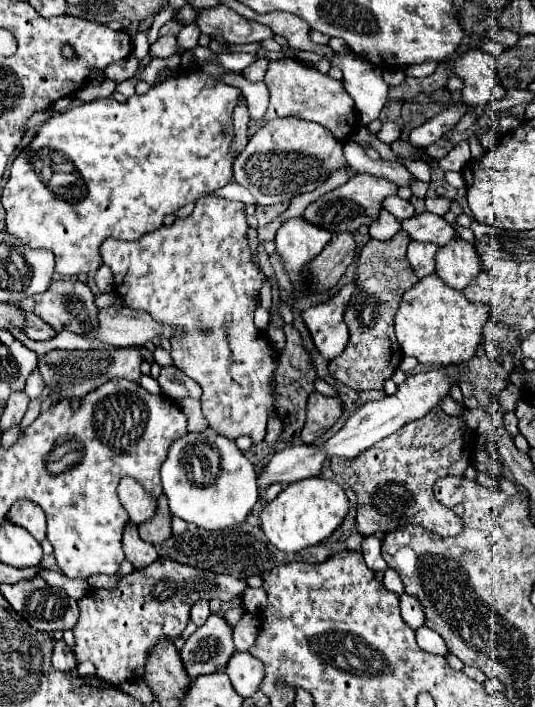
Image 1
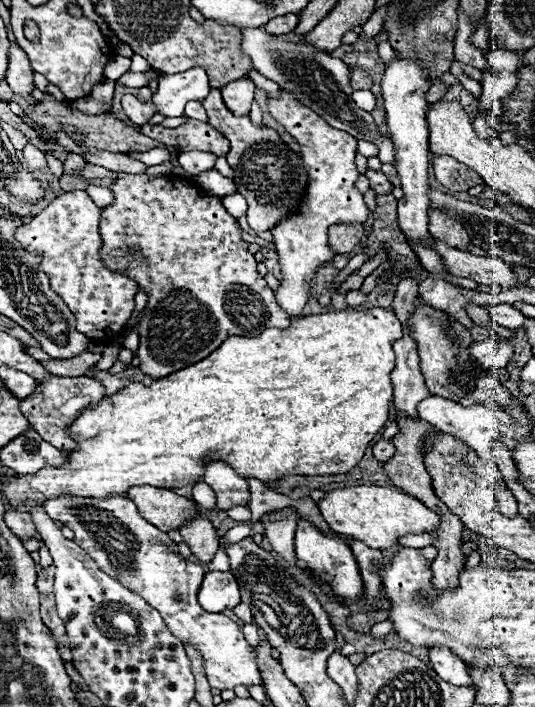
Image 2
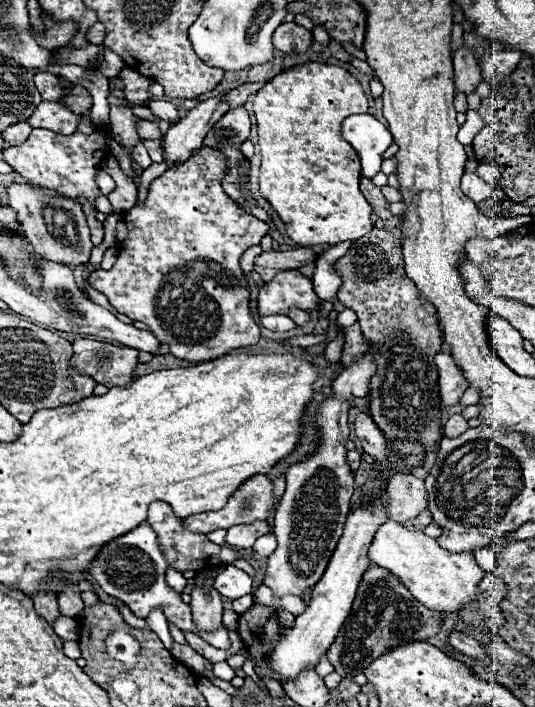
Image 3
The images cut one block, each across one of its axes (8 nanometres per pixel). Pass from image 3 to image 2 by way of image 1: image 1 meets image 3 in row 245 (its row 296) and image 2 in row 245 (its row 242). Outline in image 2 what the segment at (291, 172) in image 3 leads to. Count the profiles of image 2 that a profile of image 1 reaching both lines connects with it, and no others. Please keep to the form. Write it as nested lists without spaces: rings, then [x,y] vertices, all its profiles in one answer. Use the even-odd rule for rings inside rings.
[[[280,90],[278,98],[268,96],[268,112],[300,144],[300,158],[308,174],[308,188],[304,190],[300,212],[272,228],[278,262],[284,272],[284,280],[276,290],[276,300],[290,316],[298,316],[308,302],[314,272],[334,258],[328,246],[328,228],[332,224],[364,224],[370,212],[362,200],[362,192],[356,188],[356,180],[360,176],[354,162],[358,140],[352,134],[332,128],[322,116],[316,116],[312,108],[300,104],[292,92]]]

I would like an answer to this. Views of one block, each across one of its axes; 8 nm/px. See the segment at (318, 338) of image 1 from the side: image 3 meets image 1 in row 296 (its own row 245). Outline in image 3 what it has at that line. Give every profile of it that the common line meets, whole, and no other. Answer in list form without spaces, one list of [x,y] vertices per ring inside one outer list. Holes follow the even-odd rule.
[[[340,242],[340,244],[334,244],[334,246],[330,246],[330,248],[326,248],[324,252],[318,254],[316,270],[314,270],[312,280],[314,280],[314,290],[316,290],[320,300],[336,302],[336,294],[342,286],[342,280],[336,274],[334,264],[336,264],[338,258],[342,258],[348,252],[350,244],[352,242]]]

